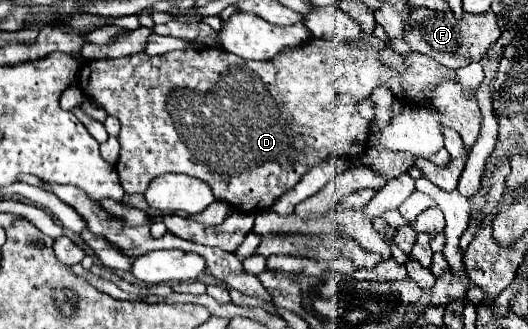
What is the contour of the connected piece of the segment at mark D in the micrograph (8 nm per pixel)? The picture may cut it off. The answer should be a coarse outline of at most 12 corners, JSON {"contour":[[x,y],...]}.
{"contour":[[372,35],[248,61],[218,47],[86,61],[126,193],[160,175],[270,209],[364,149],[356,103],[456,71]]}

